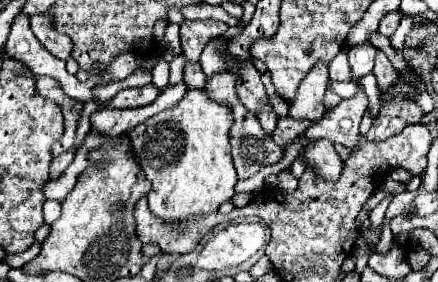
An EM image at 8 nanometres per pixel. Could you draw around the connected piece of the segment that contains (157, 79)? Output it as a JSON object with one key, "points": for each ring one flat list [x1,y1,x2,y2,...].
{"points":[[161,59,161,61,153,67,153,85,159,87,159,89,165,89,167,83,169,83,169,63]]}

